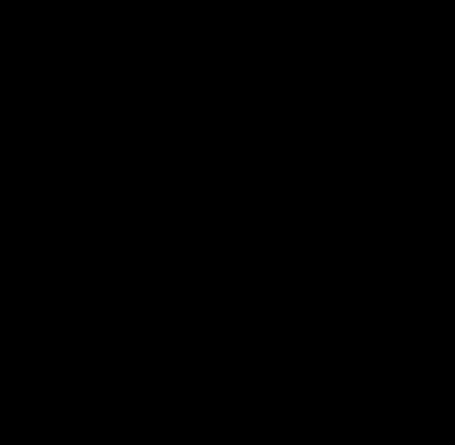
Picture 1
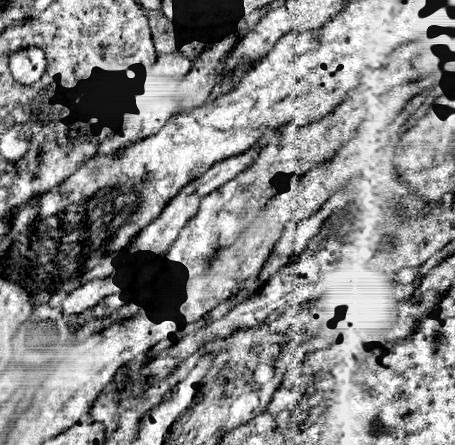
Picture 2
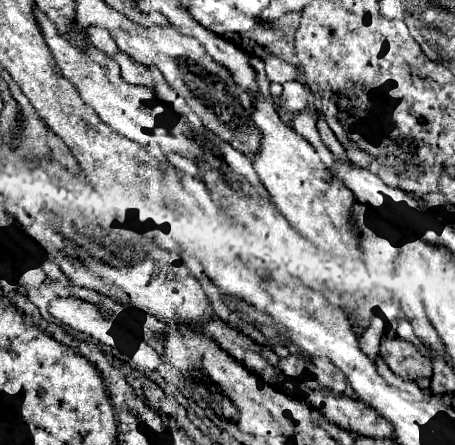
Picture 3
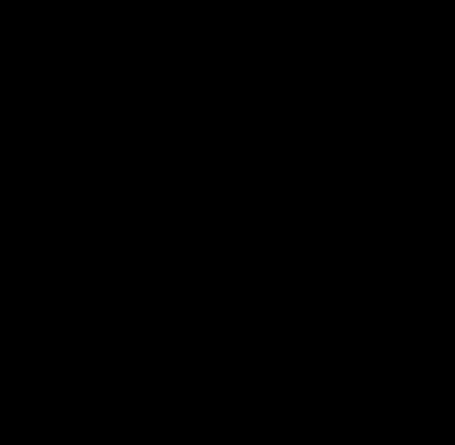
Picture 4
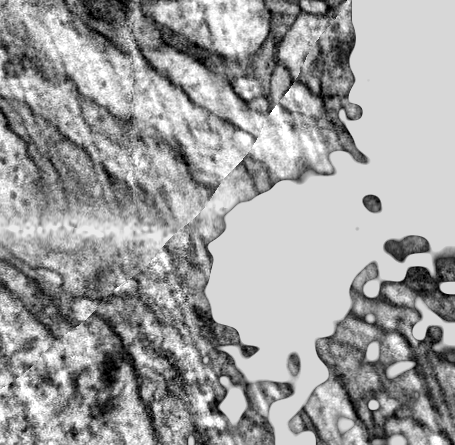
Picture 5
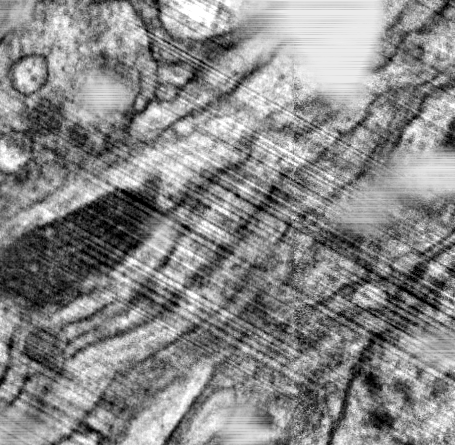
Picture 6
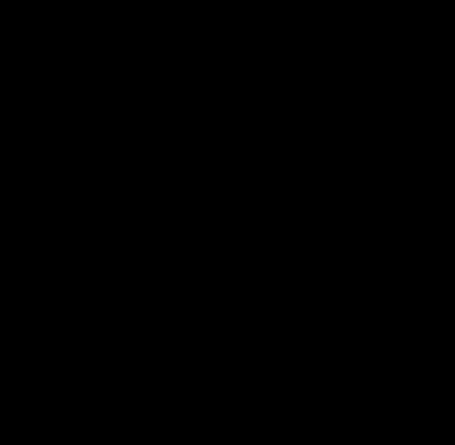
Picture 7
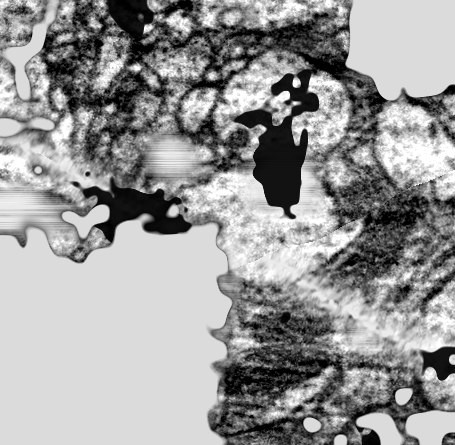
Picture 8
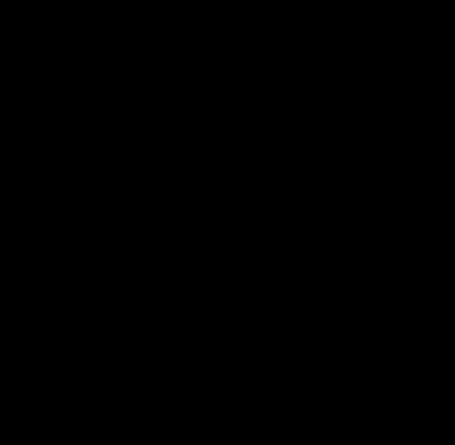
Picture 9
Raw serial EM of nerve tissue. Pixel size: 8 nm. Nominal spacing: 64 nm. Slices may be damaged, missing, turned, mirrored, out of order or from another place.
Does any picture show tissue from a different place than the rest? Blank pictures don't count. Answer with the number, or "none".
8

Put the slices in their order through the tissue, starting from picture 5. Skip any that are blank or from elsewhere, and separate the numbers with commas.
5, 6, 2, 3

